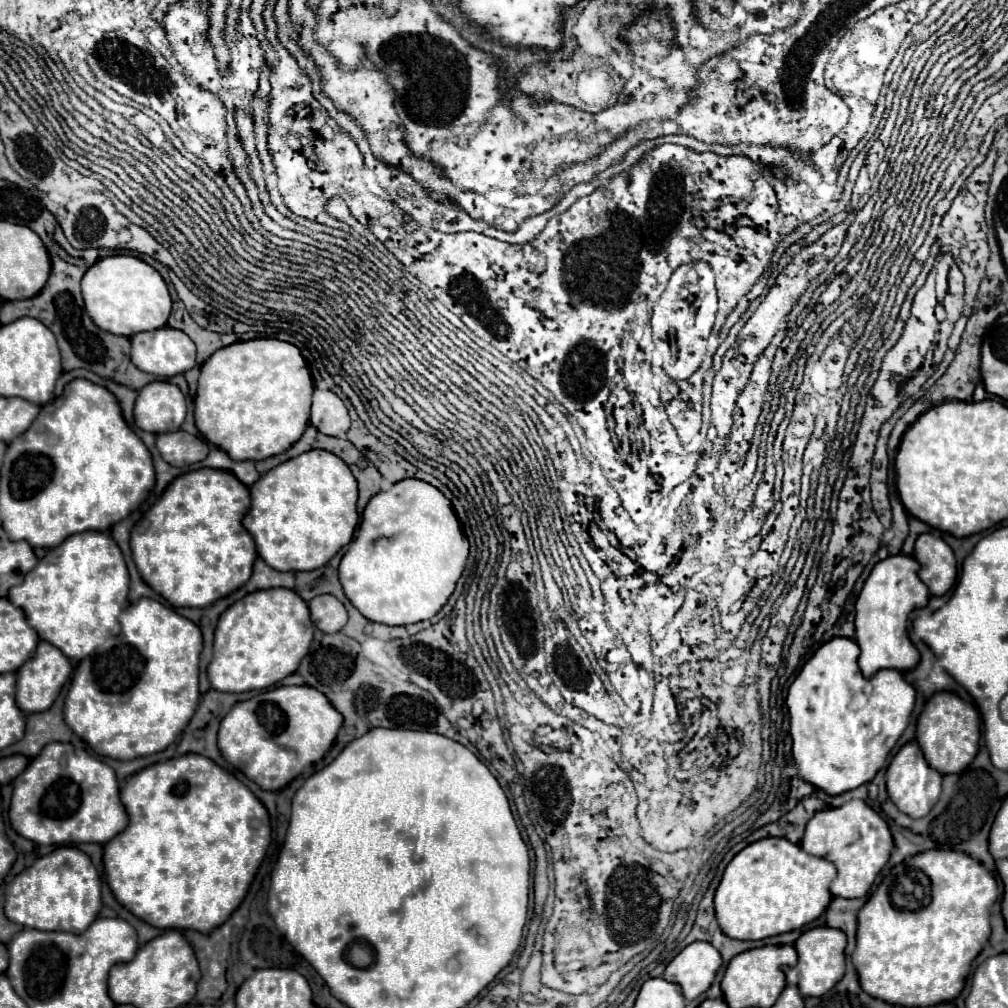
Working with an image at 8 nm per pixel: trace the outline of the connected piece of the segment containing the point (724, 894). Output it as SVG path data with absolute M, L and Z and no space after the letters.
M764 838L760 842L746 846L726 866L714 896L718 924L724 930L724 934L736 940L762 940L768 936L800 930L802 926L820 918L828 908L828 902L832 900L830 882L834 878L836 878L836 866L832 862L806 854L800 846L788 842L786 838Z

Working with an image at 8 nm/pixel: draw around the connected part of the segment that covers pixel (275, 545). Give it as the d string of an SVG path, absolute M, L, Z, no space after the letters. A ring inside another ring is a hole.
M326 450L304 452L250 486L252 506L244 528L256 542L256 552L280 572L304 572L324 566L342 546L350 544L358 524L356 480L340 458Z

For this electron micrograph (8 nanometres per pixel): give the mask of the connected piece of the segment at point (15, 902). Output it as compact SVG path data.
M58 848L40 858L32 870L16 876L6 886L6 918L14 924L36 930L84 932L100 912L100 878L88 854L78 848Z

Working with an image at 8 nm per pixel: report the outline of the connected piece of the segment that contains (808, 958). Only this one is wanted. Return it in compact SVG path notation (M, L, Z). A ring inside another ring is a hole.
M826 926L808 930L796 940L794 948L798 952L798 964L786 970L786 980L788 984L796 986L804 998L826 994L844 976L846 936L840 930L826 928Z

